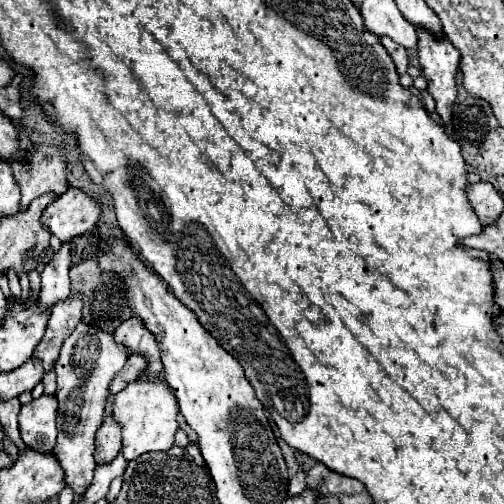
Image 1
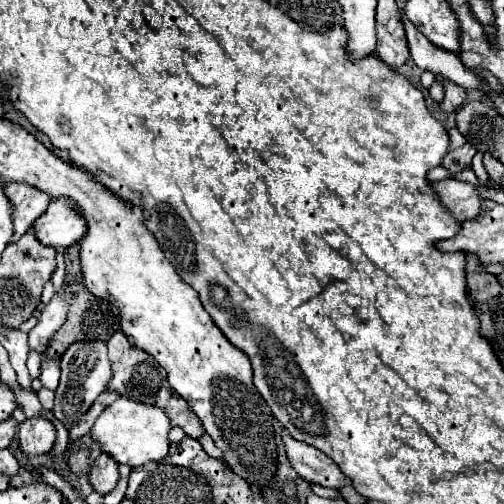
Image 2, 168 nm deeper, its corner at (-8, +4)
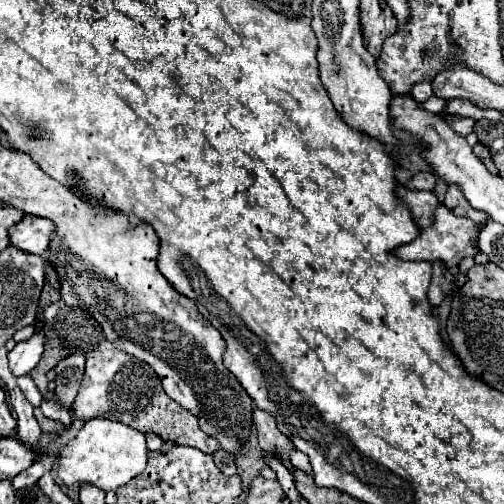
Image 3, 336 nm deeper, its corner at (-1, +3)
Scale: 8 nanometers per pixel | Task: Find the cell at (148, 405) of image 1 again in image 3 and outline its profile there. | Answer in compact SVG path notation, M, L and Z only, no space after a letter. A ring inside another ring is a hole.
M93 417L85 421L77 437L59 451L59 477L65 485L93 483L103 491L111 491L119 485L125 485L129 479L133 479L145 469L147 453L149 449L145 433L119 421Z

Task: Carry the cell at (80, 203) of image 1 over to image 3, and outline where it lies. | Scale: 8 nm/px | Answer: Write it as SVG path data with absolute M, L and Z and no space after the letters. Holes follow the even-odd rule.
M25 215L17 225L13 225L13 229L9 229L9 239L11 239L11 245L27 253L41 255L49 249L49 243L55 231L57 229L53 221L35 217L35 215Z

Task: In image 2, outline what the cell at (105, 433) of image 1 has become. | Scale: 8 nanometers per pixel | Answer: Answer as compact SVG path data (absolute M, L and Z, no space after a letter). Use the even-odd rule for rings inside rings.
M100 454L96 458L96 462L92 464L92 470L88 474L88 482L90 482L92 490L102 494L102 496L112 492L116 482L118 482L118 466L116 466L116 462L110 456Z

